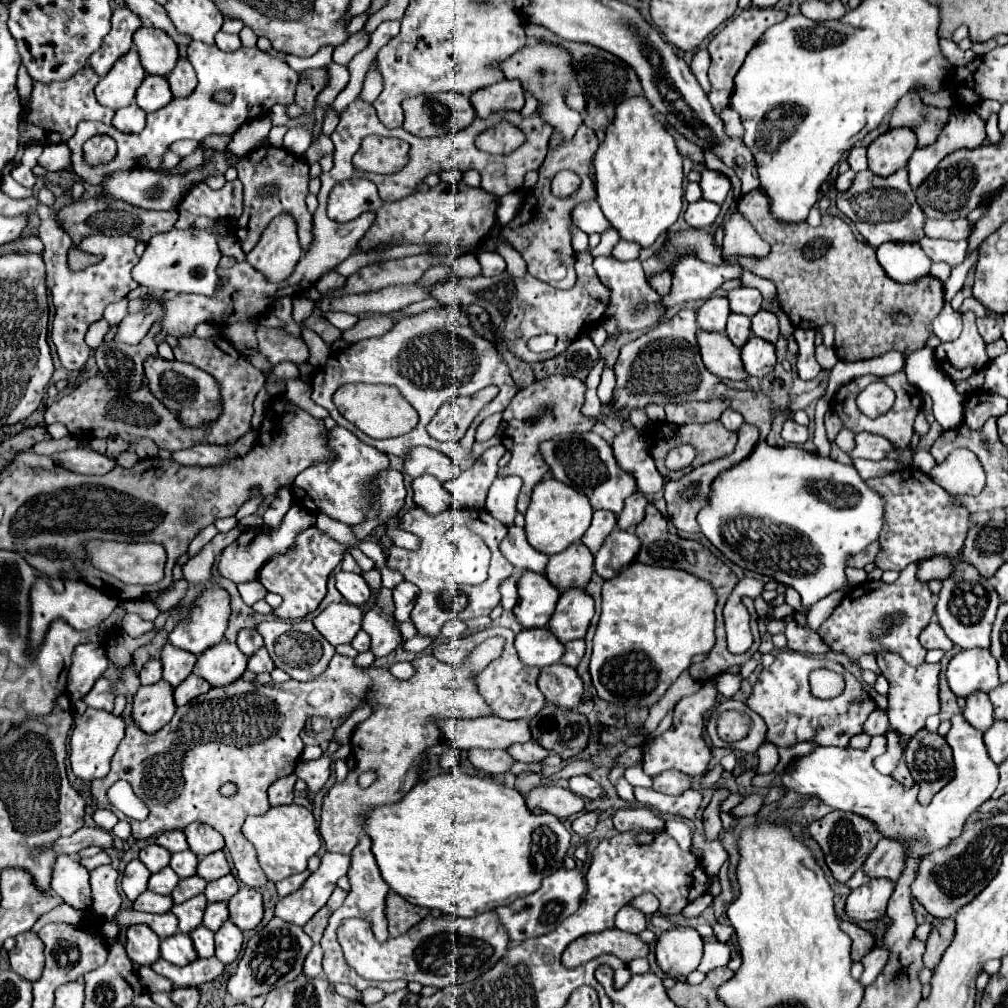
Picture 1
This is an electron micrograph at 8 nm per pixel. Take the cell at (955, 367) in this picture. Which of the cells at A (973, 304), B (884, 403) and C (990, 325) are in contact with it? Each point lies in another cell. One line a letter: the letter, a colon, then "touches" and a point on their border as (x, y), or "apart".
A: touches (970, 311)
B: apart
C: touches (978, 331)

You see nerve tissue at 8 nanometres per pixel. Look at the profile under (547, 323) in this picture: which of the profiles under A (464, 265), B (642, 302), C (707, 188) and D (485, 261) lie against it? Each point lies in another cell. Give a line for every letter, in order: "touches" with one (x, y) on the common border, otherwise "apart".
A: touches (448, 282)
B: touches (605, 286)
C: apart
D: touches (492, 276)

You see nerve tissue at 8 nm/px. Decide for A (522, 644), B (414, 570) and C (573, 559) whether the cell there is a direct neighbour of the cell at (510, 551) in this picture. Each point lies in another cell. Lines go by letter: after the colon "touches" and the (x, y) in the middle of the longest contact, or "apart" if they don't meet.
A: apart
B: touches (502, 552)
C: touches (546, 565)

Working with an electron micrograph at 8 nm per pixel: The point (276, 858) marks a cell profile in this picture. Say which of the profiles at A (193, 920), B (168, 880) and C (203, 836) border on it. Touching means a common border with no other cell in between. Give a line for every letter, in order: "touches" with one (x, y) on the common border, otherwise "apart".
A: apart
B: apart
C: apart

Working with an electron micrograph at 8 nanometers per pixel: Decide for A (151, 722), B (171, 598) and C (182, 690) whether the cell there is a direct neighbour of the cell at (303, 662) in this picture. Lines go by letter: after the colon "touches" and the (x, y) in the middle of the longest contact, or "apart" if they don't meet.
A: apart
B: apart
C: apart

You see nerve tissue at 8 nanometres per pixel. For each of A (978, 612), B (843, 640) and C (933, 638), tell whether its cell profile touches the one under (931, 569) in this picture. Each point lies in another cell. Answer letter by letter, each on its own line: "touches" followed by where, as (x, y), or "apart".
A: touches (951, 573)
B: touches (918, 576)
C: apart

